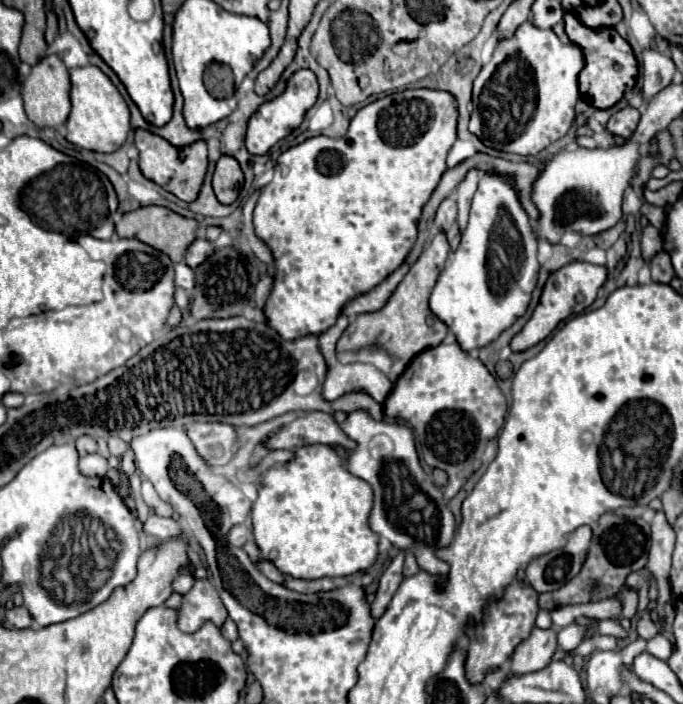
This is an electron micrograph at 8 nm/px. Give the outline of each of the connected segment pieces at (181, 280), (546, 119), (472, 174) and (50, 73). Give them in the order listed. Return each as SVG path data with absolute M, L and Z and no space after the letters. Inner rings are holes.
M183 261L175 265L175 285L183 287L187 291L191 291L193 285L195 285L195 273L193 273L193 269L187 267Z
M525 21L511 39L505 39L497 45L491 61L477 75L473 83L473 113L469 133L485 141L487 147L505 153L517 153L523 157L539 155L553 141L561 139L575 119L575 103L579 101L577 75L583 65L583 55L577 45L563 45L553 31L537 29Z
M473 169L467 173L465 181L457 187L457 195L455 195L455 201L457 201L457 207L459 207L459 215L457 215L457 223L459 223L459 231L463 233L465 231L465 221L467 221L467 215L469 215L469 205L471 205L471 199L473 199L473 193L477 191L477 179L479 173Z
M55 55L43 57L37 65L33 65L29 77L23 81L23 87L21 87L25 113L29 121L35 123L37 127L51 127L51 129L57 129L59 125L63 125L71 111L69 89L71 89L69 73L67 73L67 67L61 63L61 59Z

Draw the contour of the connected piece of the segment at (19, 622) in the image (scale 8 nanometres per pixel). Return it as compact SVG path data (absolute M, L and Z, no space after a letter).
M21 605L21 607L11 607L11 609L7 611L7 623L9 623L11 627L15 627L15 629L27 629L27 627L31 627L31 615L29 615L29 611L25 609L25 605Z

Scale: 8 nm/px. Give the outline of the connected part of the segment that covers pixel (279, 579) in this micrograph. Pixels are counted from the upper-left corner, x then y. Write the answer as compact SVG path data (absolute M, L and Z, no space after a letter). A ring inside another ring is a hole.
M261 561L259 565L257 565L257 569L267 577L267 579L271 579L271 581L275 581L275 583L285 583L285 575L271 563L271 561Z

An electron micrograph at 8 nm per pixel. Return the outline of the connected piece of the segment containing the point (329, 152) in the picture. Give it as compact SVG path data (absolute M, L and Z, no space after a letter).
M407 89L401 93L381 97L381 99L361 107L357 111L357 115L351 119L351 125L349 125L349 131L345 137L331 139L331 137L319 135L319 137L311 137L311 139L303 141L301 145L295 145L295 147L287 149L285 153L281 153L281 157L277 159L275 175L273 175L271 183L263 187L263 191L257 199L257 205L255 205L257 213L253 211L255 233L271 249L271 253L275 257L275 267L277 267L275 285L273 285L273 291L265 303L265 309L263 309L269 327L273 327L285 339L299 339L305 335L321 335L323 331L327 331L329 327L335 325L345 303L349 303L351 299L355 299L359 295L369 293L373 287L377 287L383 279L387 279L405 261L407 253L411 251L411 247L417 239L417 221L421 217L421 209L429 201L443 171L447 169L445 157L447 157L449 147L457 139L455 133L457 133L457 103L455 103L455 97L451 93L433 91L433 89Z

